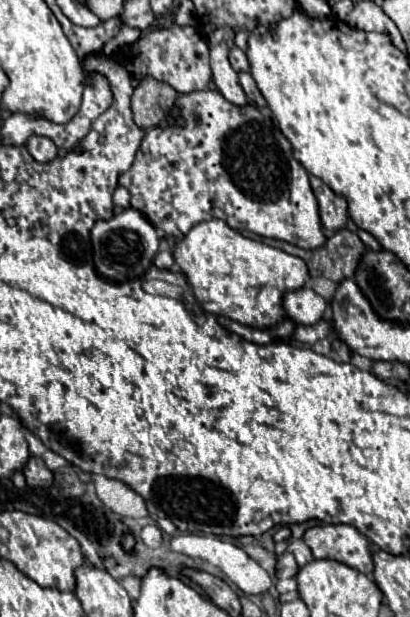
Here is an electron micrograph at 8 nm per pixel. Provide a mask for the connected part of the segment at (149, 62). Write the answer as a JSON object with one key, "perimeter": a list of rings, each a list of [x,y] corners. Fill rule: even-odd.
{"perimeter":[[[172,25],[170,29],[150,31],[148,35],[144,35],[144,49],[140,49],[140,65],[126,65],[126,69],[132,75],[134,83],[138,83],[144,75],[152,75],[154,79],[168,83],[180,93],[206,89],[212,79],[208,65],[208,45],[190,25]]]}

